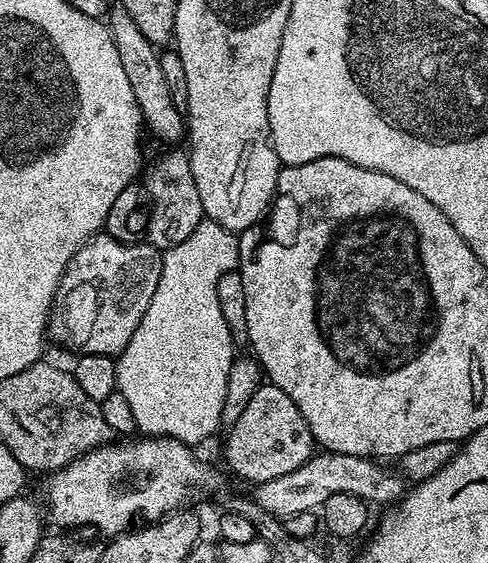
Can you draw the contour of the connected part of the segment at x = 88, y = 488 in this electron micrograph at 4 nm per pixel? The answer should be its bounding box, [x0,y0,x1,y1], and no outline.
[46,434,215,538]

